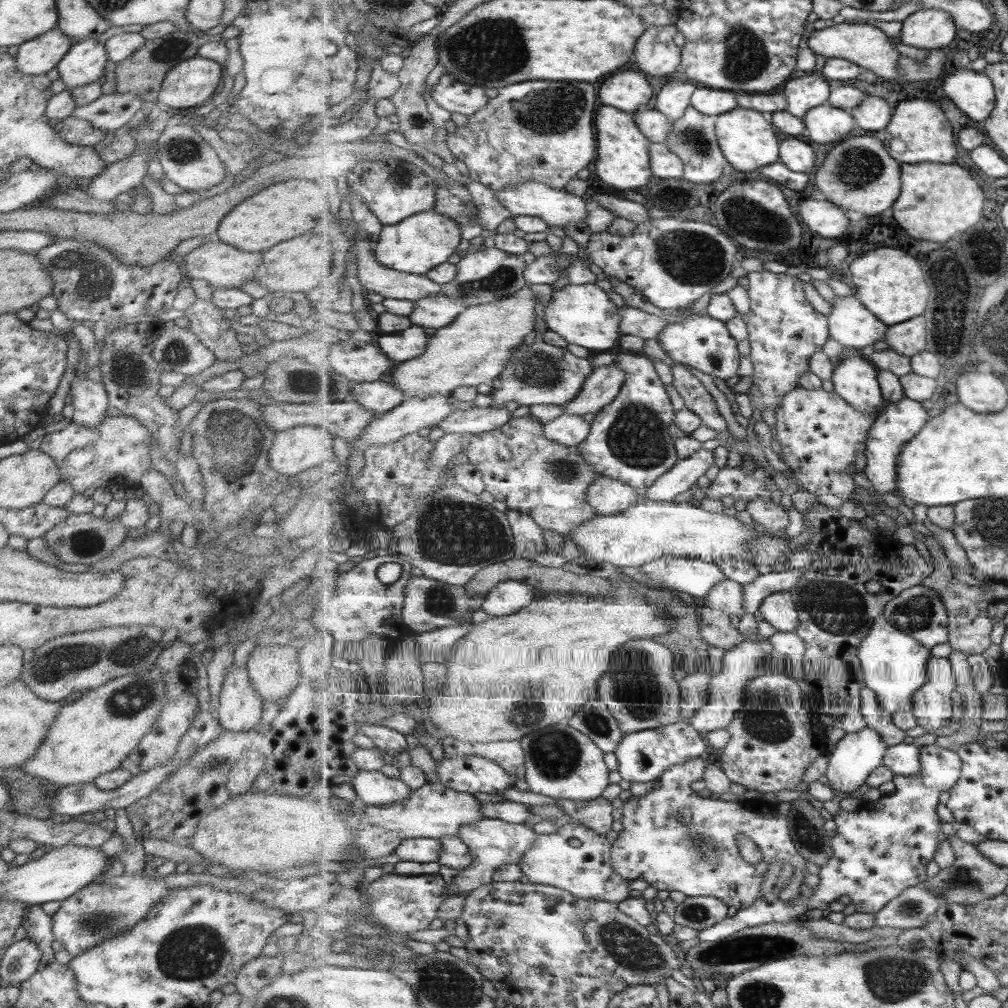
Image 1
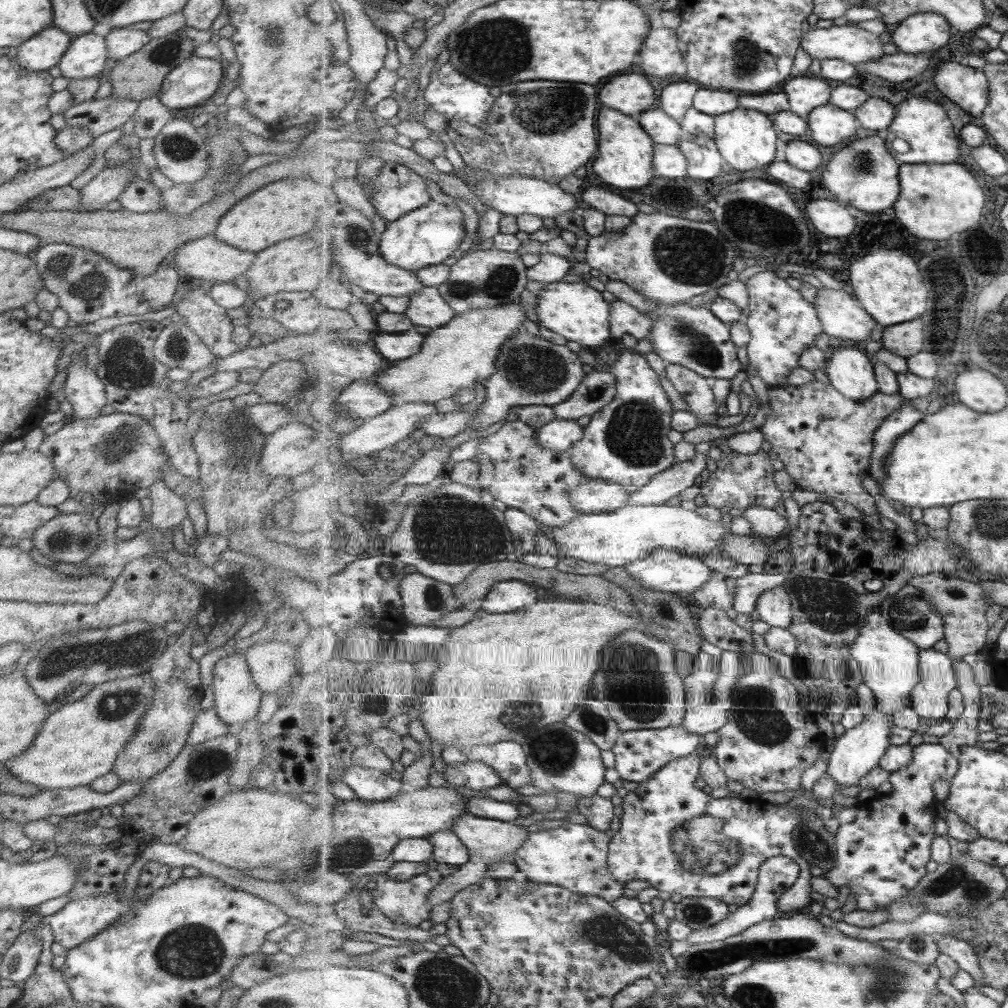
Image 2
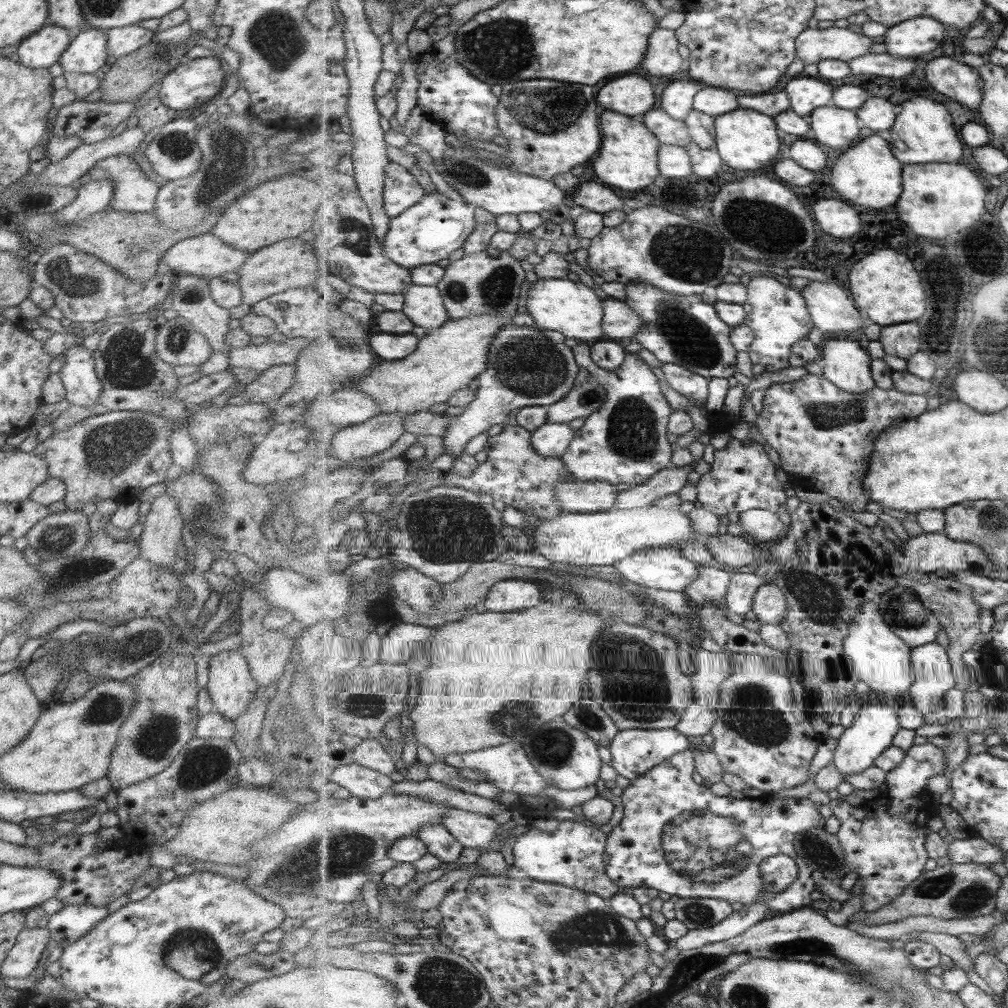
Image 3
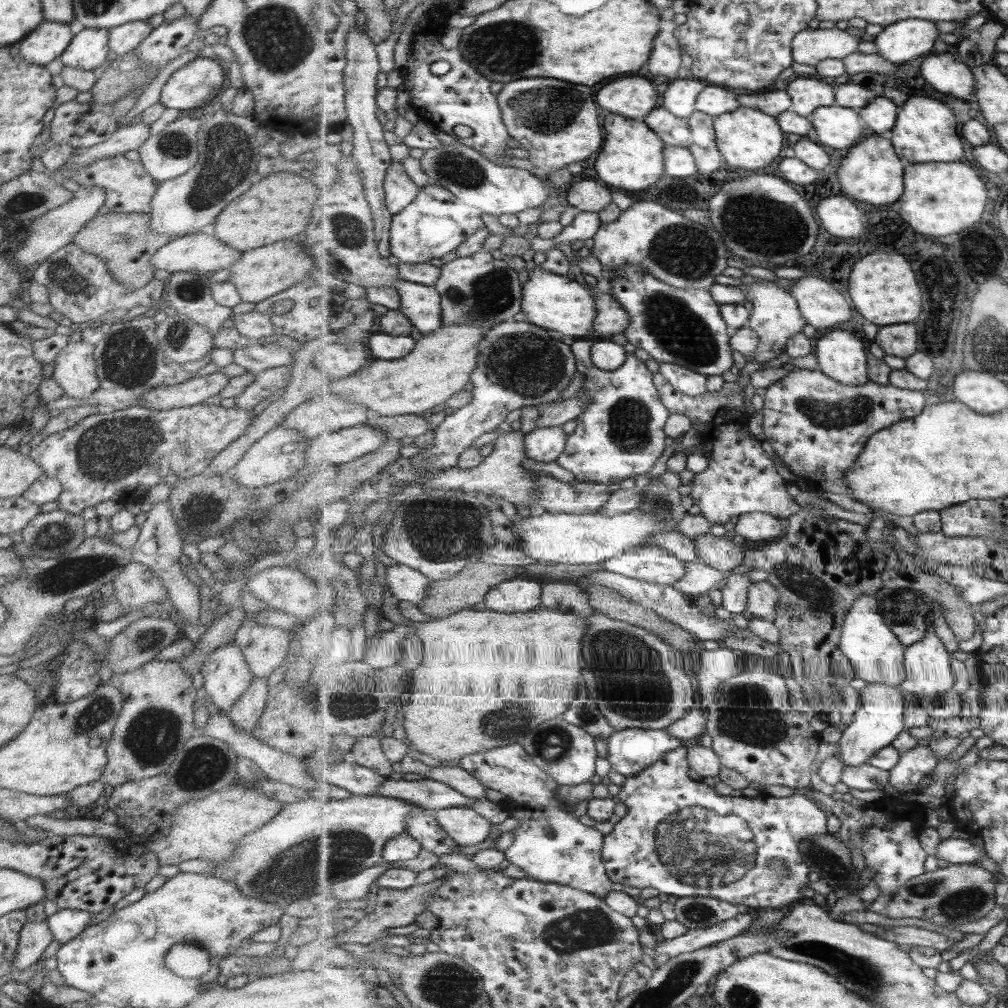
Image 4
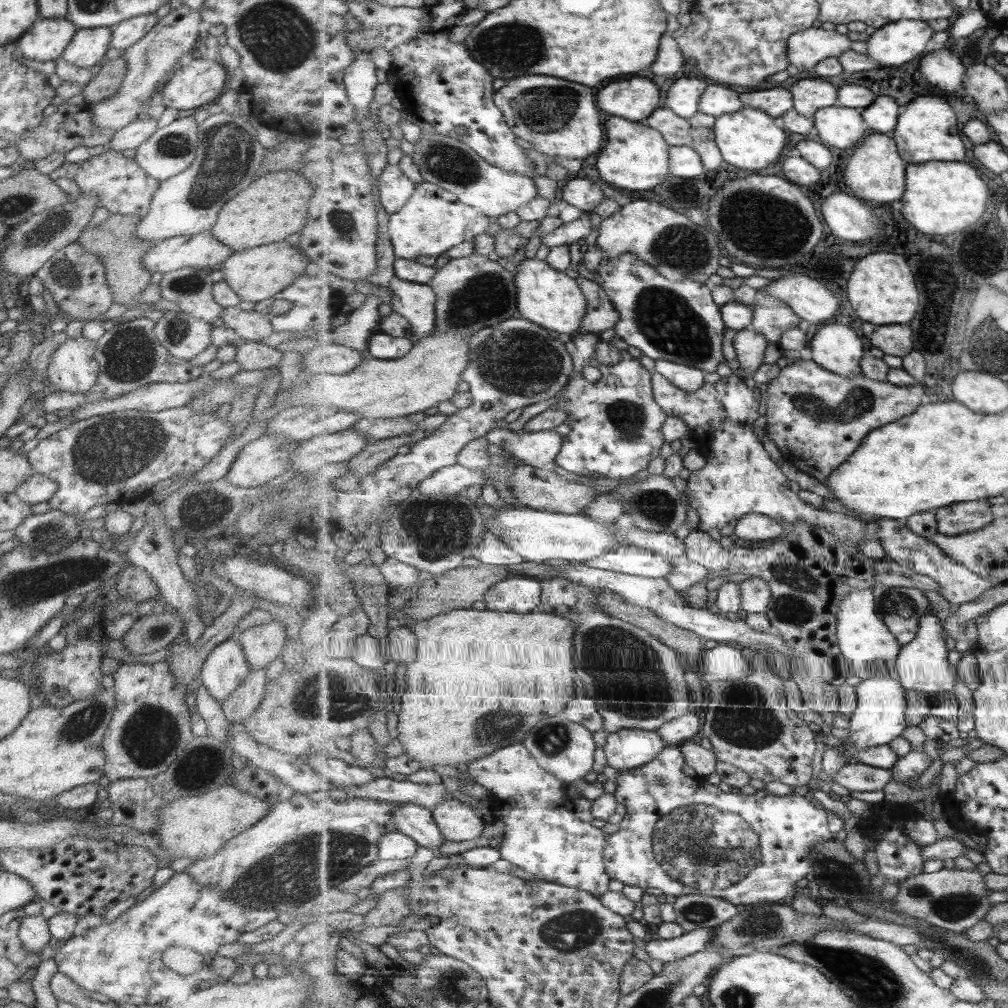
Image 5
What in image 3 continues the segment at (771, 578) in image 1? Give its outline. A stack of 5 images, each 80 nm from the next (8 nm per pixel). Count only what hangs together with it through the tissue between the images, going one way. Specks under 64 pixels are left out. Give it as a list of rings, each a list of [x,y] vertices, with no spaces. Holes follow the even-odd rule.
[[[749,572],[733,573],[731,584],[727,591],[726,610],[732,611],[736,615],[745,615],[753,610],[756,592],[763,584],[773,584],[772,580],[768,583]]]

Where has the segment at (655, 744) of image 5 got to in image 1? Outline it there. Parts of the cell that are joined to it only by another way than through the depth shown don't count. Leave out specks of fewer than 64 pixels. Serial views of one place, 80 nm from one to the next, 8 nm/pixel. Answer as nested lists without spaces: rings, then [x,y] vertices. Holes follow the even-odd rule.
[[[677,722],[649,730],[626,733],[614,752],[621,777],[631,782],[653,782],[673,765],[685,764],[688,760],[699,758],[707,750],[707,740],[697,732],[690,722]]]

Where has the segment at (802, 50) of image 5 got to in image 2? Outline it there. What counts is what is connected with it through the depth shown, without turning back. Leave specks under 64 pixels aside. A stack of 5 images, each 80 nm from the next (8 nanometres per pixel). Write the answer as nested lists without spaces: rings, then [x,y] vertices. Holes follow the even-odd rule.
[[[855,24],[832,25],[828,28],[809,28],[802,36],[802,49],[813,60],[838,59],[851,65],[869,64],[883,60],[883,42],[879,35]]]

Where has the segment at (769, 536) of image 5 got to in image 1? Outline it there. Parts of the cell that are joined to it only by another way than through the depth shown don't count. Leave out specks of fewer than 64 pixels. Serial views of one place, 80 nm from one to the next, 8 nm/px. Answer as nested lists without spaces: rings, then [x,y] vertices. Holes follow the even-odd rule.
[[[770,498],[752,500],[745,509],[752,520],[758,522],[764,528],[764,533],[771,536],[780,536],[789,526],[787,511],[781,507],[781,504],[773,503]]]

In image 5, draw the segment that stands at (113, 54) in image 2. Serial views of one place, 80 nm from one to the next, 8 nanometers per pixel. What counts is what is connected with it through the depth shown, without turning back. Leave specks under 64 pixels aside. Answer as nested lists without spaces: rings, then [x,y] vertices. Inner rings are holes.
[[[155,13],[132,16],[130,19],[122,20],[111,25],[112,32],[110,48],[125,50],[130,44],[138,41],[158,21]]]

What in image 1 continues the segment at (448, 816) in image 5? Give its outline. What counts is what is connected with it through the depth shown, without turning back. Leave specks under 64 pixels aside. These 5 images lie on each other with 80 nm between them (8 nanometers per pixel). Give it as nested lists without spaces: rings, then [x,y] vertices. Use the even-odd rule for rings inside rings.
[[[481,817],[481,820],[463,826],[458,836],[466,842],[474,857],[473,862],[463,870],[457,871],[455,878],[448,883],[446,896],[457,896],[463,893],[470,893],[472,890],[492,883],[493,875],[500,866],[504,864],[520,864],[522,856],[536,843],[539,834],[531,830],[530,825],[512,824],[503,820]],[[456,888],[458,891],[452,891]]]

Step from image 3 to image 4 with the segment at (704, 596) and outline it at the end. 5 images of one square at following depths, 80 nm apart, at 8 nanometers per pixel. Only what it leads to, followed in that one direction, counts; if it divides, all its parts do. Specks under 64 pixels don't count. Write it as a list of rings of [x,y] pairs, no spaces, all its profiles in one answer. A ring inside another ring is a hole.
[[[702,561],[685,562],[685,567],[687,567],[685,578],[675,584],[674,588],[692,599],[699,594],[709,594],[709,590],[716,589],[718,583],[723,580],[721,571],[705,565]]]

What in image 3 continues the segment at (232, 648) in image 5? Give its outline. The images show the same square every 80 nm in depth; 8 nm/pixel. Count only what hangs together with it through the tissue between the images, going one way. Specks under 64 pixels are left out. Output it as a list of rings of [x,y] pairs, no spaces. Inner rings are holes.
[[[237,650],[222,651],[209,657],[206,688],[213,709],[225,718],[234,718],[261,688],[253,681],[245,657]]]

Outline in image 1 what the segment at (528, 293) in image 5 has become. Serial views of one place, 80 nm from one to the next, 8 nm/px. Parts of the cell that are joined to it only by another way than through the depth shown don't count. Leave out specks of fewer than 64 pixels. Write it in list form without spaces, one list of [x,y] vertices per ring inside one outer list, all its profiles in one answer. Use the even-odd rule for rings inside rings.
[[[571,284],[552,292],[550,302],[544,309],[547,329],[559,334],[567,343],[587,349],[592,353],[618,350],[620,308],[607,296],[607,292],[595,284]]]

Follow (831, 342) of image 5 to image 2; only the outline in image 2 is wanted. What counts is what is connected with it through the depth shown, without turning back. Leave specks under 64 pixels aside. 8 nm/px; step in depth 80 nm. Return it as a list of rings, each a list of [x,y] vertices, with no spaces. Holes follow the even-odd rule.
[[[857,344],[840,345],[829,352],[826,374],[830,383],[845,396],[860,402],[872,399],[879,390],[874,362]]]

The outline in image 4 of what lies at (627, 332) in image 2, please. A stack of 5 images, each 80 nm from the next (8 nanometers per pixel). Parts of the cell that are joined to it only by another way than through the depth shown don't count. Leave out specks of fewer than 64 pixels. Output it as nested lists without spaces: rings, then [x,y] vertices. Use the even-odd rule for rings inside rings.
[[[595,291],[592,295],[598,307],[598,315],[594,318],[594,332],[598,337],[604,339],[612,334],[624,334],[630,323],[624,306],[612,294]]]

